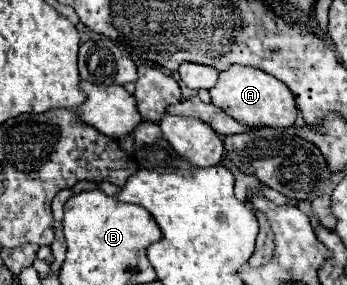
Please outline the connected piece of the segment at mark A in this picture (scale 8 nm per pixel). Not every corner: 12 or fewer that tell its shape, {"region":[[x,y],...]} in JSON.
{"region":[[230,66],[212,104],[246,126],[290,128],[296,102],[274,76]]}

